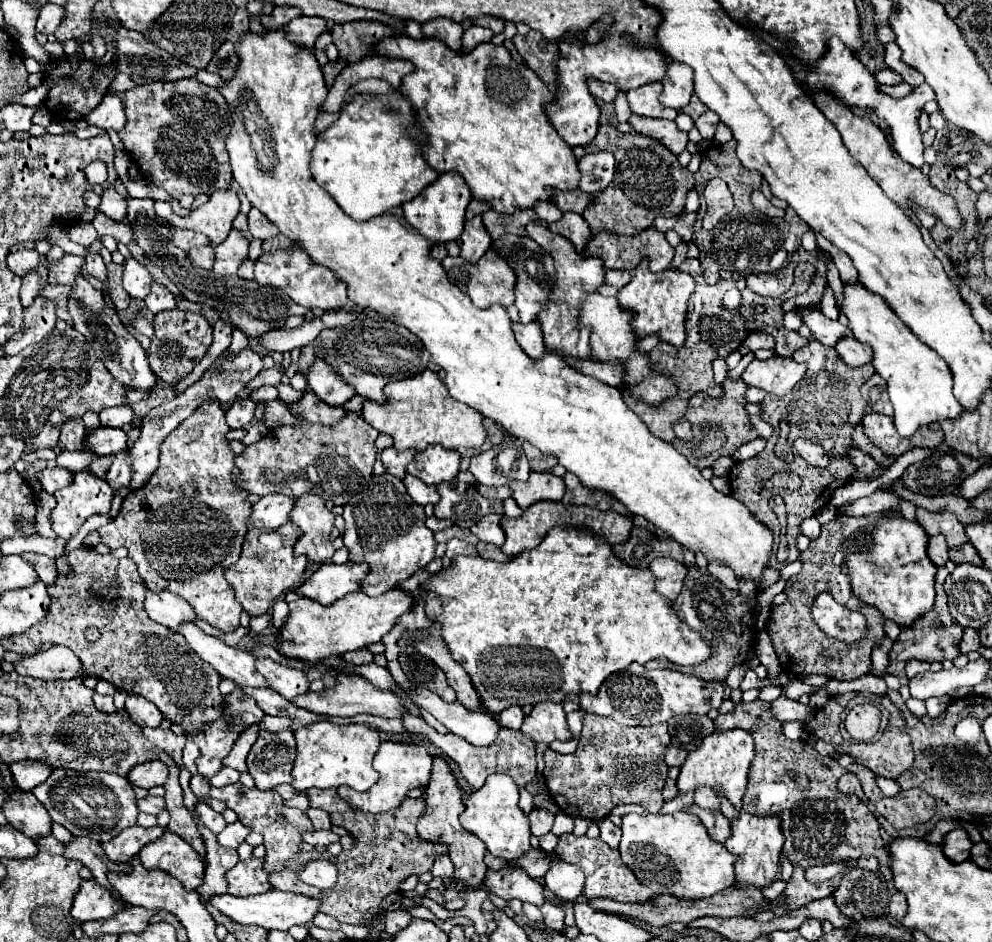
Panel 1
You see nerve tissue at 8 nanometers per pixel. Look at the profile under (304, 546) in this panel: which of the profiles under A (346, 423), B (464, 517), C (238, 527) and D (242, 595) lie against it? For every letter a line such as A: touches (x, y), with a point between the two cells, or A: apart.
A: touches (311, 494)
B: apart
C: apart
D: touches (296, 540)

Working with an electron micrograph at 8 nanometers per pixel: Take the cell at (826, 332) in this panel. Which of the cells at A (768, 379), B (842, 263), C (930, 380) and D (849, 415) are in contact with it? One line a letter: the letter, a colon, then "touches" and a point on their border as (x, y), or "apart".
A: apart
B: apart
C: touches (851, 331)
D: touches (822, 343)

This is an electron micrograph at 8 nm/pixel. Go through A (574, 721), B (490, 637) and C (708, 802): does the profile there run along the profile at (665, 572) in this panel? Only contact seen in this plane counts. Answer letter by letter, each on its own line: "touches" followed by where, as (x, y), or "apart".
A: apart
B: touches (656, 590)
C: apart

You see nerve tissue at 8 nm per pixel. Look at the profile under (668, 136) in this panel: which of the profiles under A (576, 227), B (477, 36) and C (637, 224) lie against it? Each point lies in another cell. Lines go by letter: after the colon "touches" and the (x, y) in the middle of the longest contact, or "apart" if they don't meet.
A: apart
B: apart
C: touches (657, 140)

